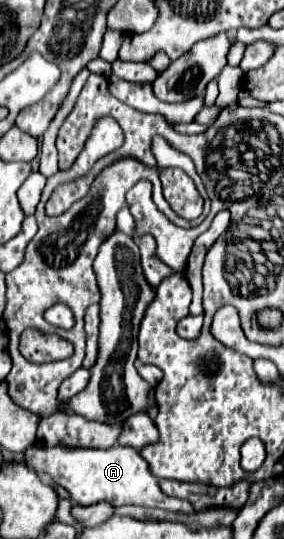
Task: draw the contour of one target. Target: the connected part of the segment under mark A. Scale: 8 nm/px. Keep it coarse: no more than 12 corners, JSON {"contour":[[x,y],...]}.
{"contour":[[31,445],[37,473],[77,505],[195,511],[171,499],[133,447]]}

